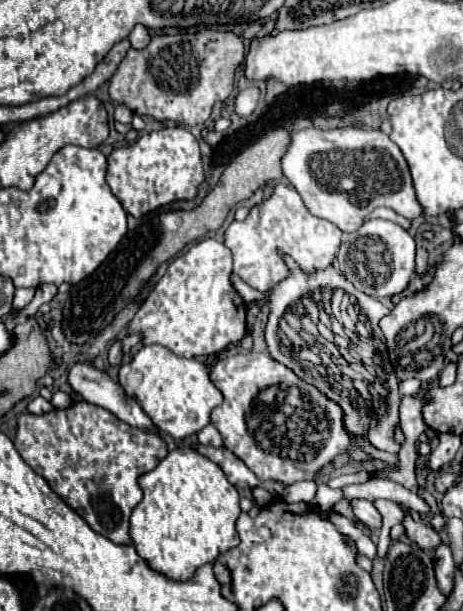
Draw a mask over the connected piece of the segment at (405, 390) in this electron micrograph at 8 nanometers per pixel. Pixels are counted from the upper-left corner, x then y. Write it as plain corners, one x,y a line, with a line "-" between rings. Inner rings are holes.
416,378
401,381
399,384
399,393
402,396
412,396
419,392
421,383

